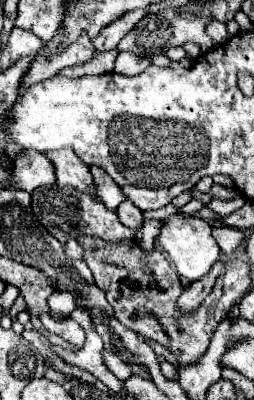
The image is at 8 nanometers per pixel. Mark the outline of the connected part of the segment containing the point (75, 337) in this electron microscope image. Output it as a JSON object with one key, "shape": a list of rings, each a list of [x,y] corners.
{"shape":[[[40,316],[40,320],[42,320],[42,326],[44,326],[46,330],[50,330],[50,332],[62,336],[64,340],[68,340],[70,344],[74,344],[74,346],[78,346],[78,348],[84,346],[86,334],[84,334],[82,326],[76,324],[72,318],[64,320],[64,322],[54,322],[54,320],[48,318],[48,316]]]}

